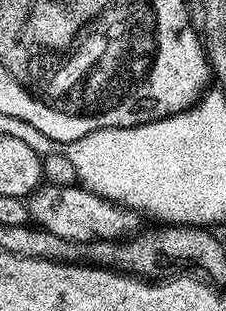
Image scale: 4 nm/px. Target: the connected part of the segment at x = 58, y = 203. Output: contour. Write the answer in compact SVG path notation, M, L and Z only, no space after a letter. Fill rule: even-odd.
M42 185L28 196L27 202L32 222L55 233L57 237L90 243L94 239L120 238L126 232L124 231L126 212L110 199L99 197L94 191L87 191L80 185L72 187Z

